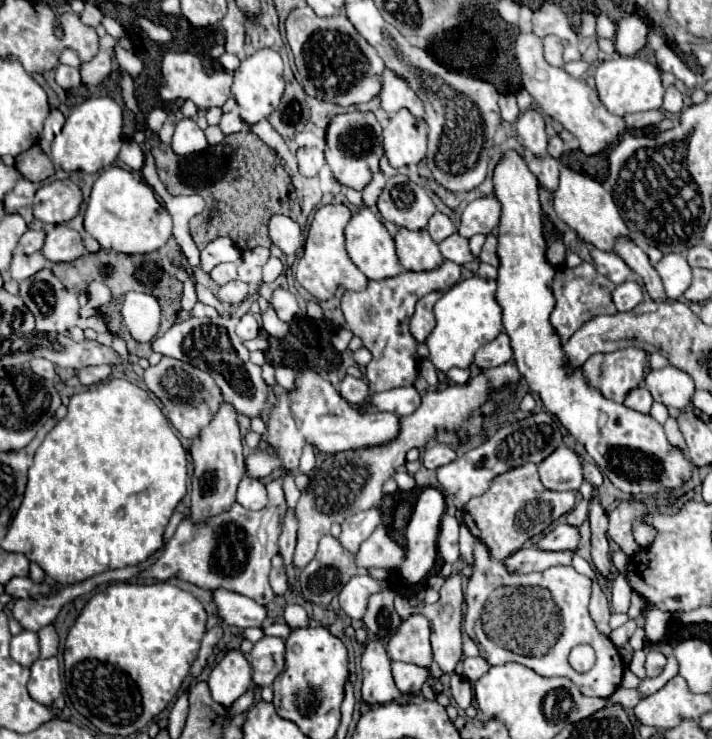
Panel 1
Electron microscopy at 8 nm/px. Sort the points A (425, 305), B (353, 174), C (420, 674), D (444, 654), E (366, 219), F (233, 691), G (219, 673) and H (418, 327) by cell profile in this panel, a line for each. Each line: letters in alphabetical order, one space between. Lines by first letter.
A H
B
C
D
E
F G

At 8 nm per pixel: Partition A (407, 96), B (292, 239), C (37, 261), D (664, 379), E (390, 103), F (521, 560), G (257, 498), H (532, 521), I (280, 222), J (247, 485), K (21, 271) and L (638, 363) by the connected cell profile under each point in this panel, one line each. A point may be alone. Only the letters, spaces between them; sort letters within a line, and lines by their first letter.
A E
B I
C K
D
F
G J
H
L

